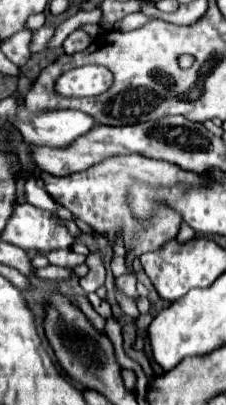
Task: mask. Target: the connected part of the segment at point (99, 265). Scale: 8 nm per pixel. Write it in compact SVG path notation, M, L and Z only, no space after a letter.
M97 251L89 253L87 265L89 265L89 273L79 279L79 284L85 293L93 293L99 287L103 287L103 283L105 283L105 267L101 261L101 253L97 253Z

